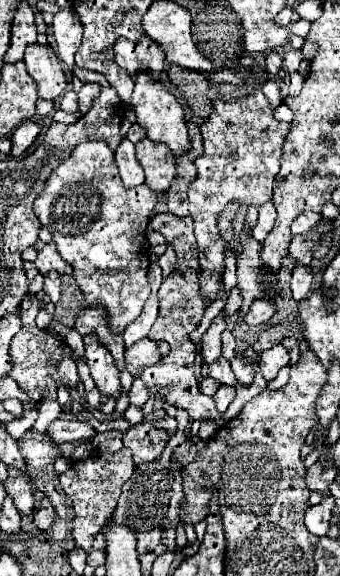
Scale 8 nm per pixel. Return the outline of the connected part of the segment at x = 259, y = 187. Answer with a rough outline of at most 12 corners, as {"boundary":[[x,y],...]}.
{"boundary":[[259,90],[213,102],[201,124],[189,212],[203,268],[219,290],[233,198],[271,200],[287,122]]}

